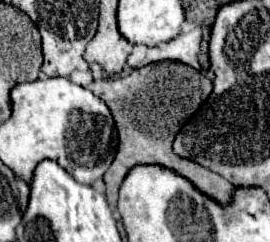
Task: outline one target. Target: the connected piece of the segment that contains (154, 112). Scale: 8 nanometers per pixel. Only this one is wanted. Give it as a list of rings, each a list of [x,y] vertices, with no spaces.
[[[156,62],[136,68],[132,74],[124,78],[94,80],[88,88],[108,104],[118,130],[118,152],[108,172],[104,174],[106,198],[112,208],[116,208],[118,190],[126,174],[140,164],[158,164],[170,168],[178,176],[188,178],[196,186],[196,190],[210,196],[218,204],[228,206],[232,202],[234,186],[228,180],[220,178],[218,174],[212,174],[210,170],[204,170],[202,166],[196,166],[196,162],[176,158],[176,154],[172,152],[172,142],[180,128],[212,94],[210,78],[202,76],[198,70],[190,66],[184,66],[182,62]]]

